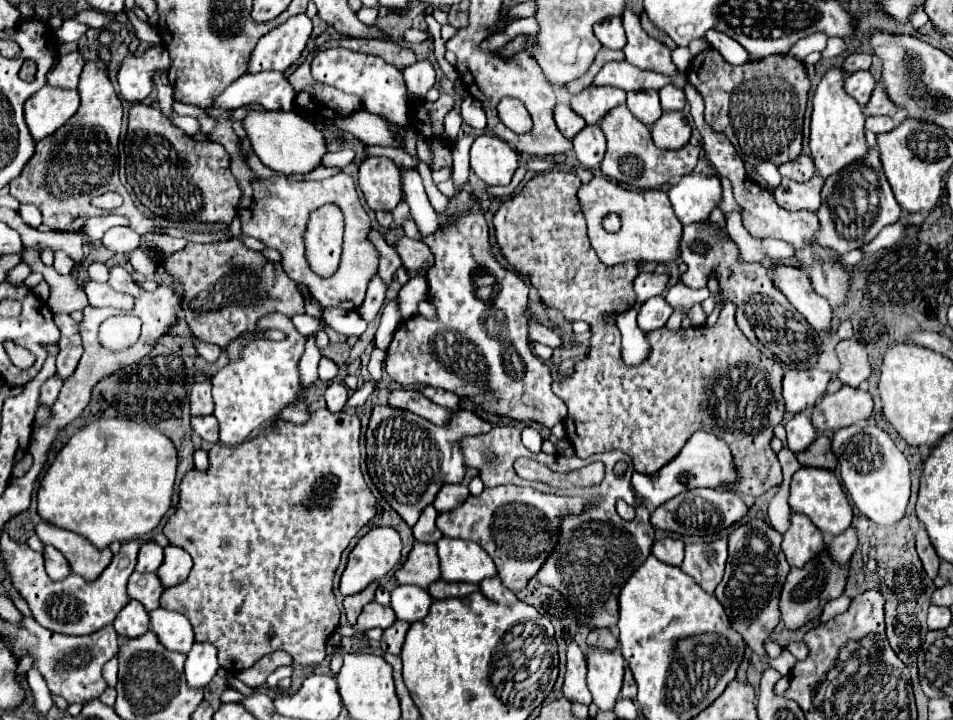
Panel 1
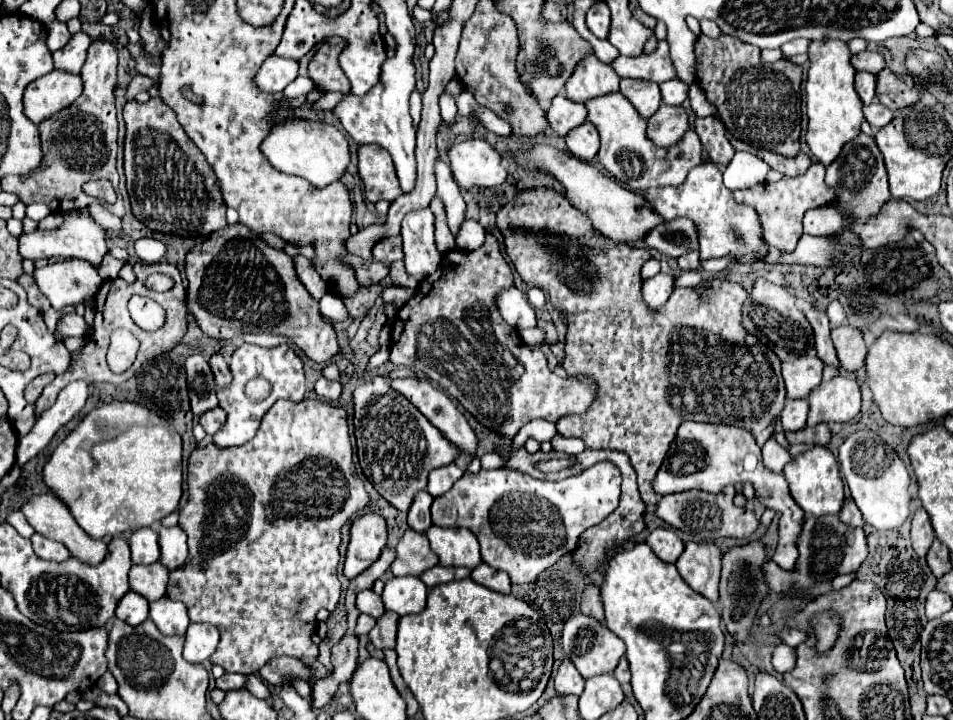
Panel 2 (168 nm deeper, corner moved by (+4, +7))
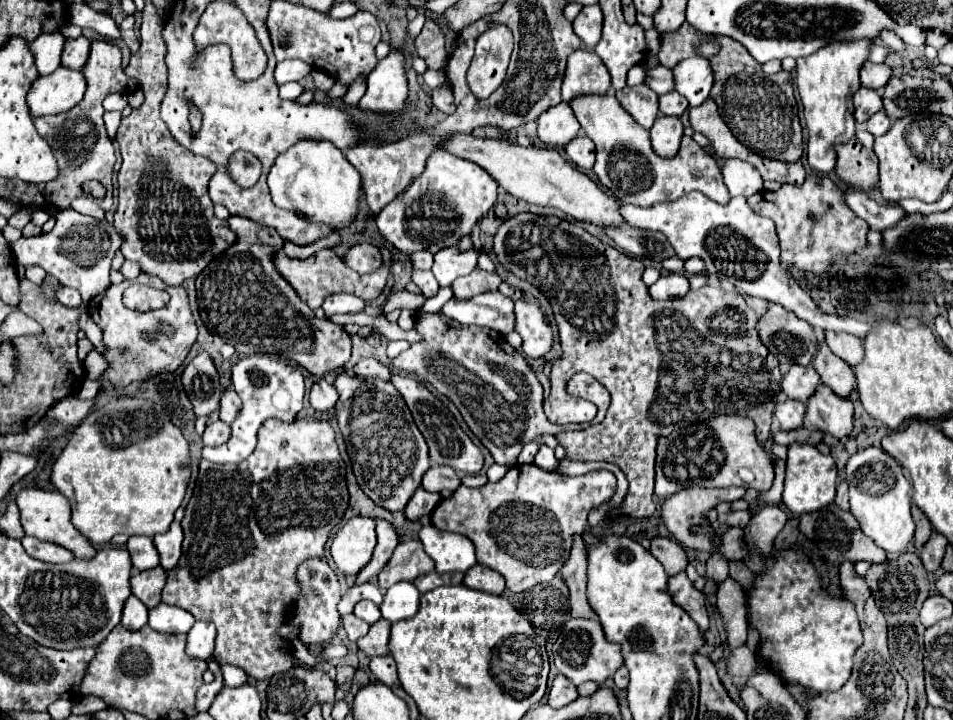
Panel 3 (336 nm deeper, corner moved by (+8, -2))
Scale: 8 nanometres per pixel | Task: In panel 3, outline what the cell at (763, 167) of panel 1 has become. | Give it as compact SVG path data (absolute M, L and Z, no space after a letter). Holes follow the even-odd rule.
M727 159L721 171L725 177L725 185L733 197L735 195L751 197L751 195L763 191L763 179L761 179L759 171L753 165L749 165L747 161Z

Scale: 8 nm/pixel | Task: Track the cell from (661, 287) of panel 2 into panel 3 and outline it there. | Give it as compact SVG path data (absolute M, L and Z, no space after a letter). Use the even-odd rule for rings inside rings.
M681 273L661 275L657 283L649 287L653 299L675 299L675 297L683 297L687 291L689 291L689 279Z

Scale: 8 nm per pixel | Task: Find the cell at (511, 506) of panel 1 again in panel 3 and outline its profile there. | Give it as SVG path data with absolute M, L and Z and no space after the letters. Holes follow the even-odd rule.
M515 465L497 483L487 483L479 489L459 487L449 499L443 499L431 513L431 521L437 529L465 535L477 549L477 563L499 571L505 577L507 589L521 593L537 583L549 583L563 563L569 559L573 535L583 533L591 507L609 501L615 493L615 477L609 471L593 471L581 477L567 477L555 471L545 471L533 465Z

